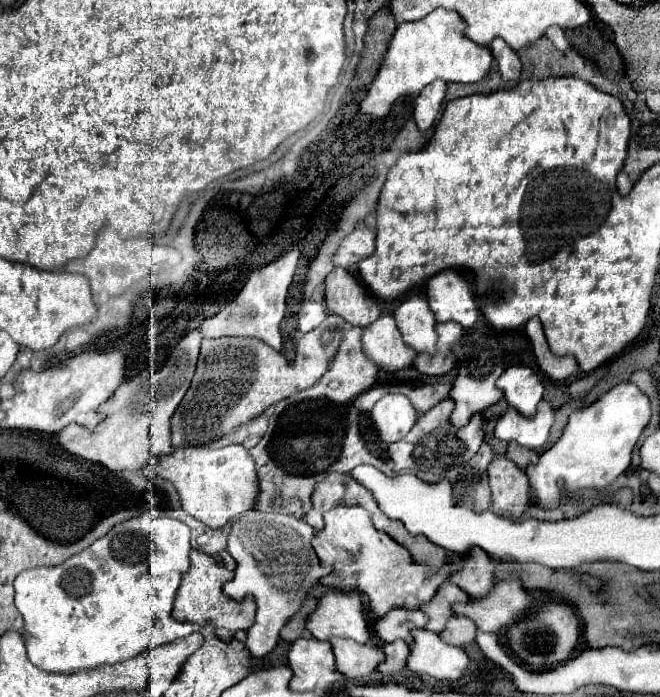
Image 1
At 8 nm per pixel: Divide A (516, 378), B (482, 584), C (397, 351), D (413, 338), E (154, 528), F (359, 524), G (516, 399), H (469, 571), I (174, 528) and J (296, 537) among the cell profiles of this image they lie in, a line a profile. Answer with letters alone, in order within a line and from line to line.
A G
B H
C
D
E I
F
J

